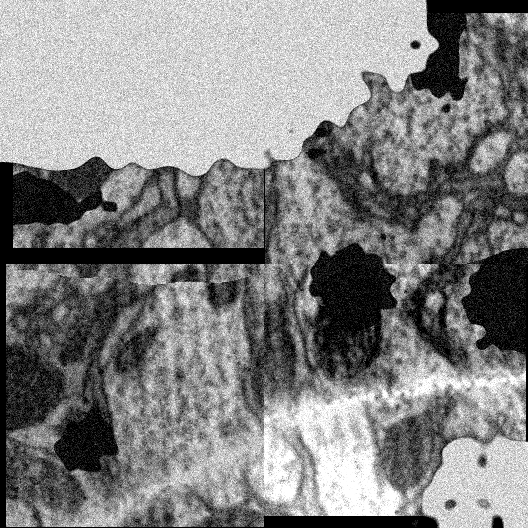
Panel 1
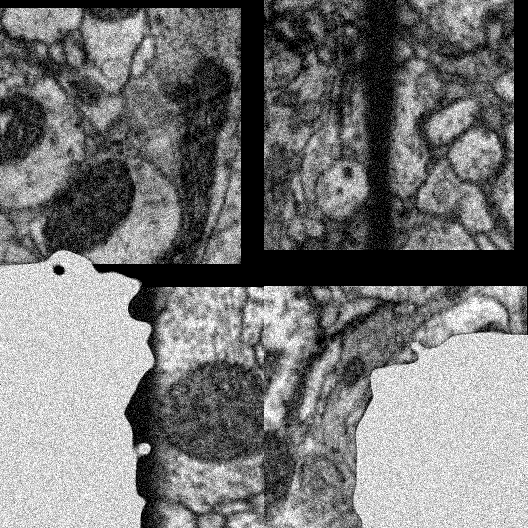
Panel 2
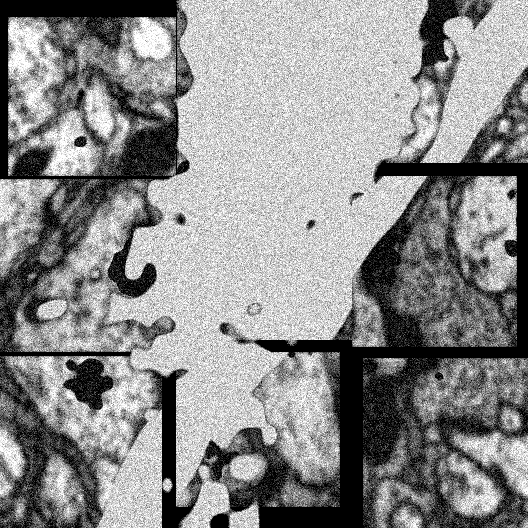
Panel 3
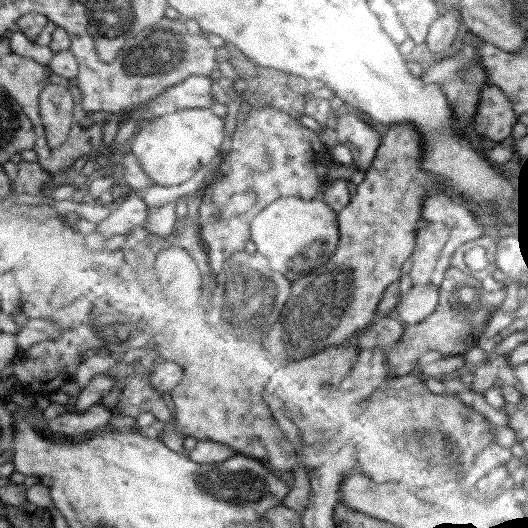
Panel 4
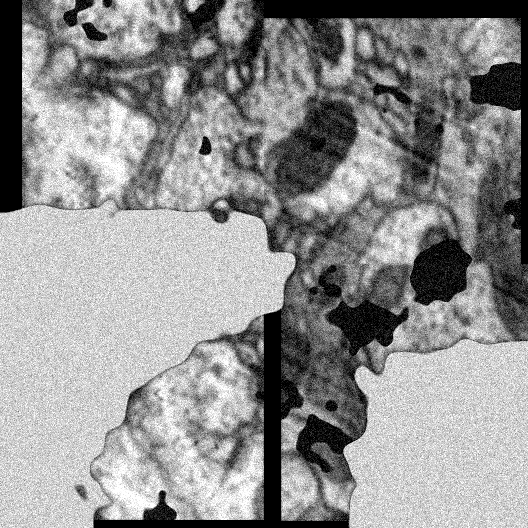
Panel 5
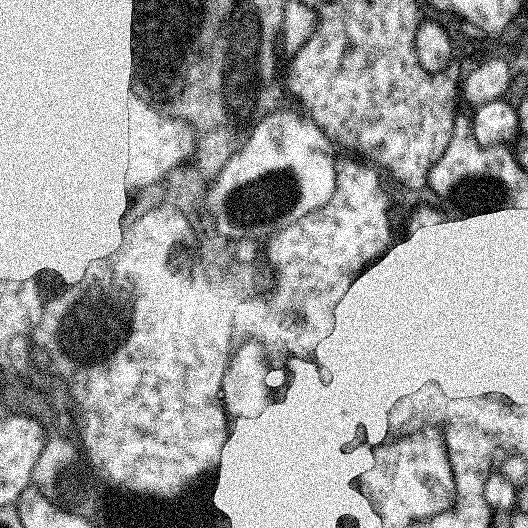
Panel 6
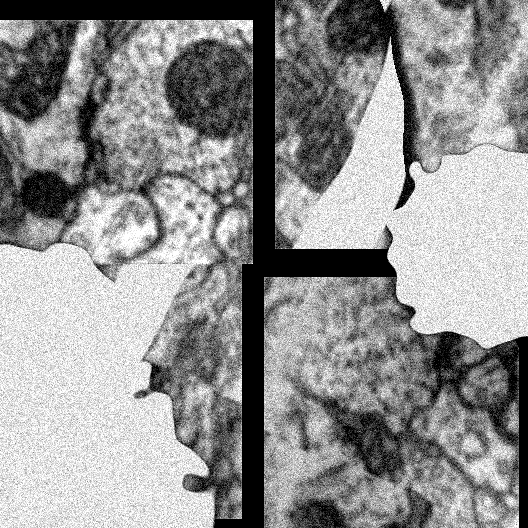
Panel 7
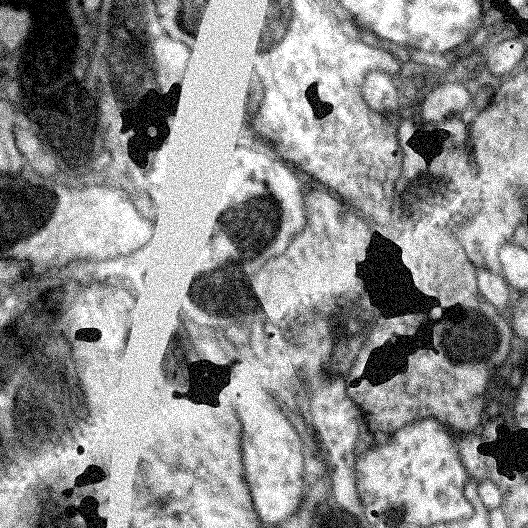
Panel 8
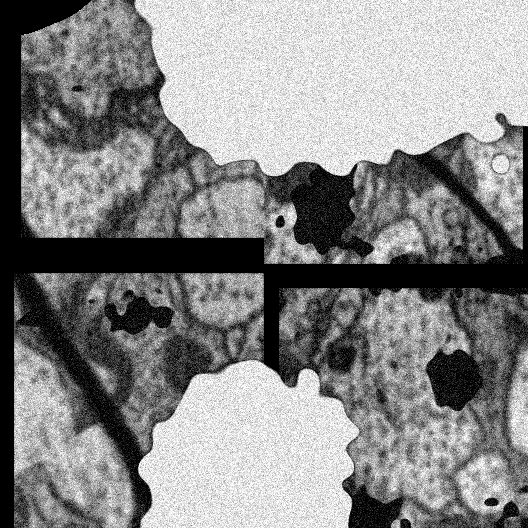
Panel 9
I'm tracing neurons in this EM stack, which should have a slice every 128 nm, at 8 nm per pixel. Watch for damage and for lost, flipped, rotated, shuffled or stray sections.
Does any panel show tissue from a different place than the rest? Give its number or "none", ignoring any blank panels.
4

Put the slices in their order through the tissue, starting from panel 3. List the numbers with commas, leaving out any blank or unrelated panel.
3, 9, 1, 5, 2, 7, 6, 8

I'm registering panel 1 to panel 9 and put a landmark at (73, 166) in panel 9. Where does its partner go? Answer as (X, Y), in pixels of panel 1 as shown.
(377, 225)

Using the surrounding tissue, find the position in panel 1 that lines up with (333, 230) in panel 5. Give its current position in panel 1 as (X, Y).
(101, 242)

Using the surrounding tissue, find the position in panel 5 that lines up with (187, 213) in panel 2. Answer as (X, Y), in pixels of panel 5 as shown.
(418, 138)

